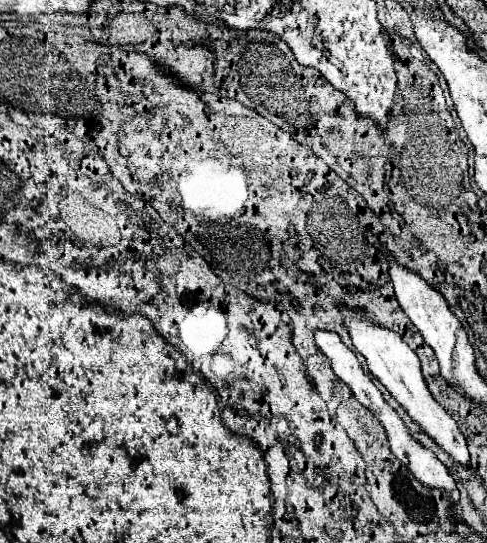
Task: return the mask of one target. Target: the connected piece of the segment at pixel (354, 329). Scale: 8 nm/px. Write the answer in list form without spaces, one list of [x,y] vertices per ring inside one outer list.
[[[340,307],[340,315],[346,321],[348,333],[352,337],[352,343],[356,351],[360,351],[368,363],[370,373],[390,391],[390,395],[404,407],[404,411],[410,415],[414,423],[420,425],[420,429],[440,447],[444,449],[456,463],[462,463],[468,467],[470,453],[466,447],[466,439],[460,433],[456,421],[438,405],[434,403],[430,389],[426,387],[426,381],[422,377],[420,359],[418,355],[402,341],[400,335],[394,335],[394,331],[386,331],[384,327],[374,327],[364,319],[364,311],[348,311],[346,307]]]

